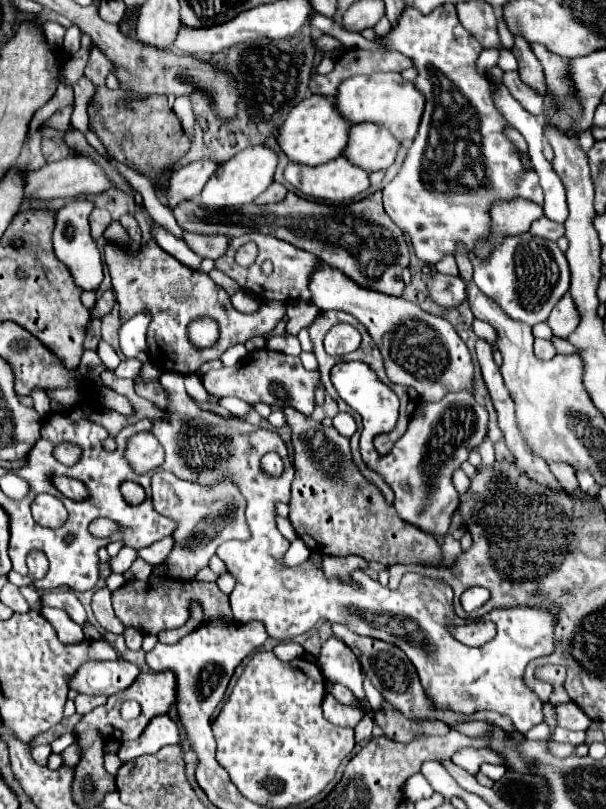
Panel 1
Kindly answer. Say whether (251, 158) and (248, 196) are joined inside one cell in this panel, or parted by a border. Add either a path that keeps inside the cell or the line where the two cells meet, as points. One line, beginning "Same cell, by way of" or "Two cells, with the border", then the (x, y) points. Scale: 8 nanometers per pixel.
Same cell, by way of (252, 176)

